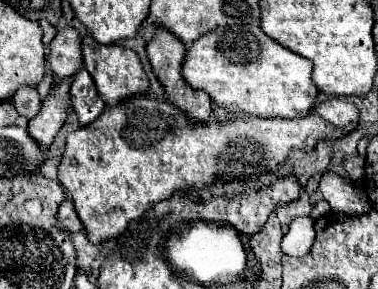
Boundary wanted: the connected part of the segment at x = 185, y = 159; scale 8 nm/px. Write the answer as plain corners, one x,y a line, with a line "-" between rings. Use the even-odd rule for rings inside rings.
152,95
130,97
122,105
108,107
94,123
68,135
66,151
58,167
58,181
72,195
76,213
86,229
88,241
102,245
110,239
116,239
130,219
142,217
152,205
168,199
174,191
206,187
214,177
224,175
256,175
266,169
274,169
286,159
290,149
298,147
306,153
314,151
314,141
324,137
342,137
358,127
358,107
350,101
330,99
320,103
312,115
300,119
262,119
262,117
236,117
224,123
192,123
182,115
180,109
156,99

